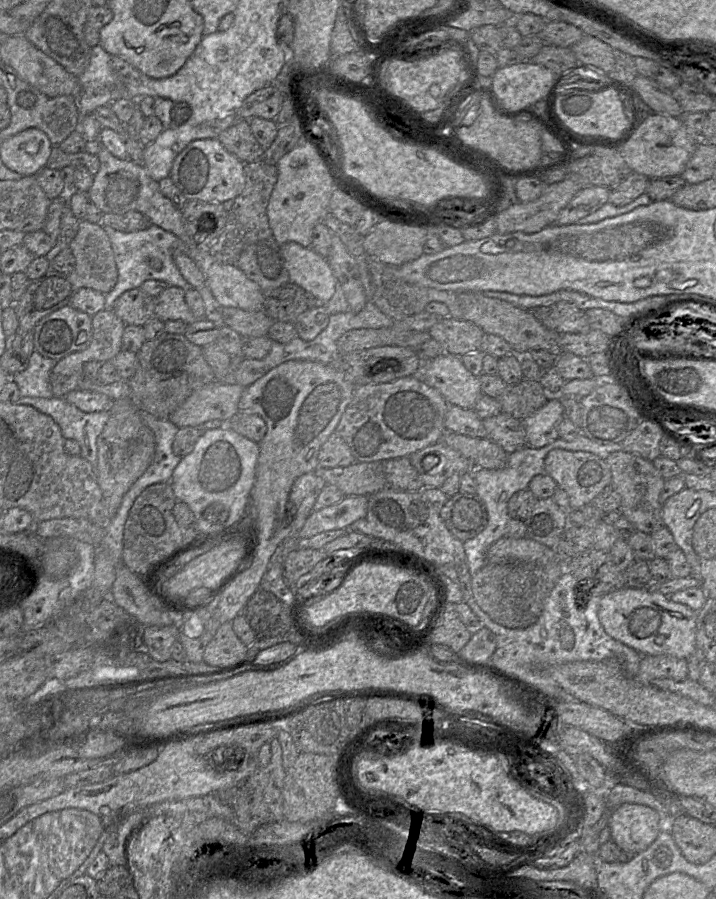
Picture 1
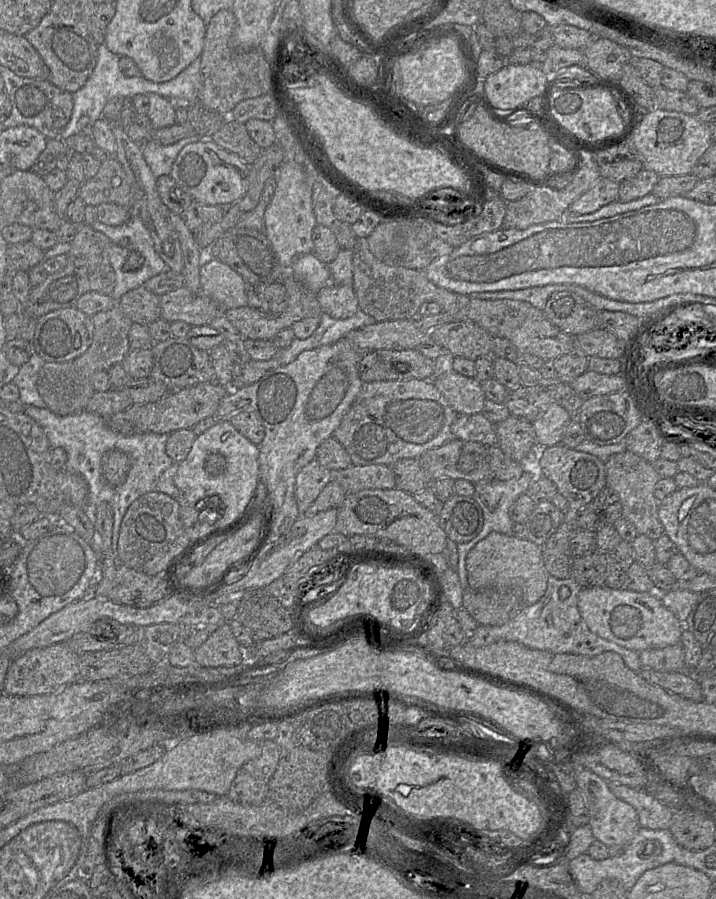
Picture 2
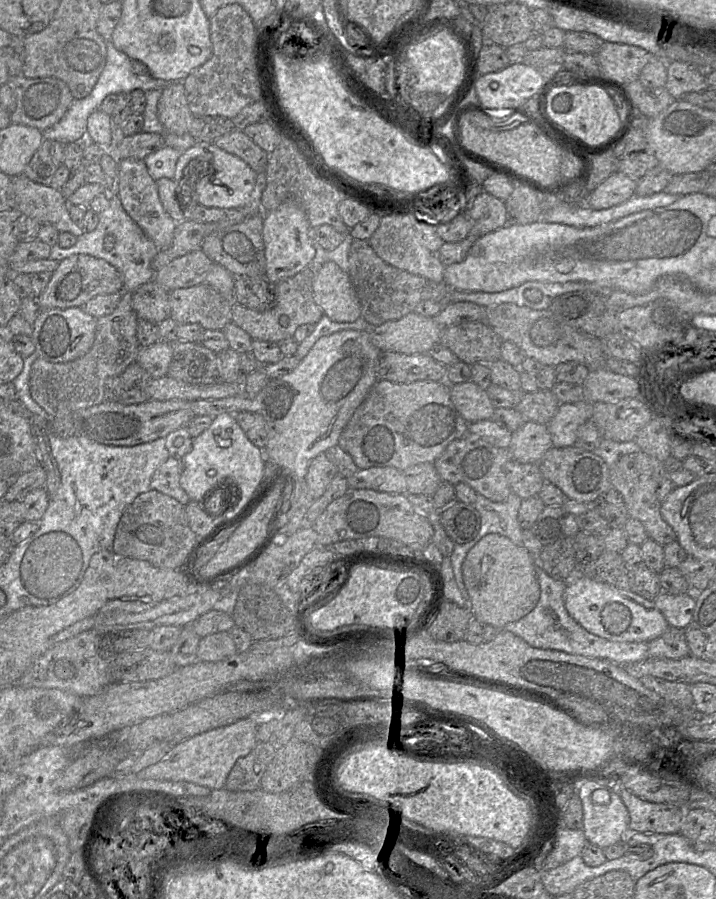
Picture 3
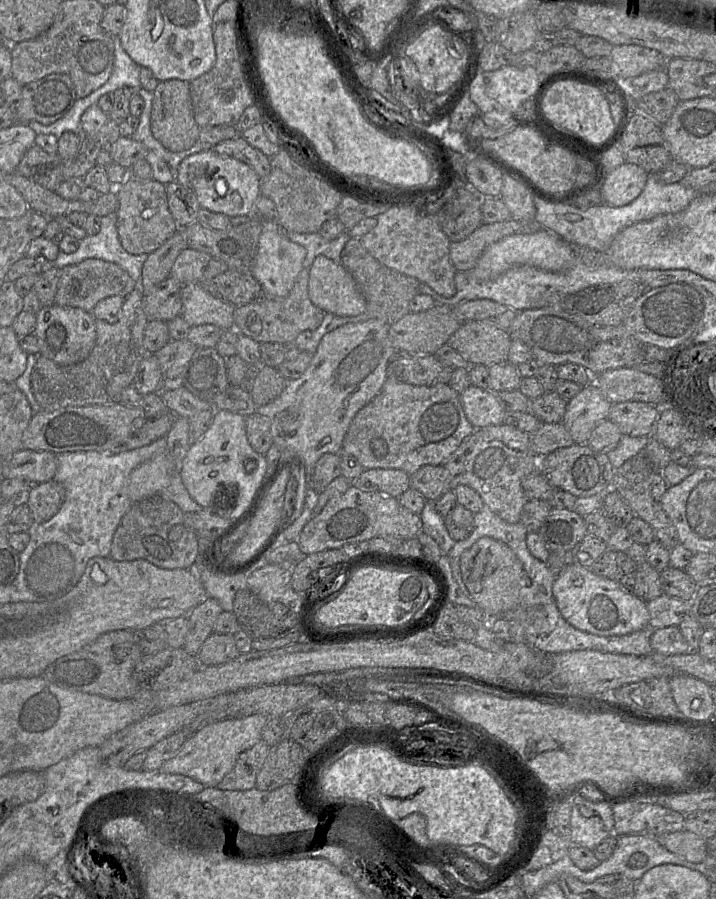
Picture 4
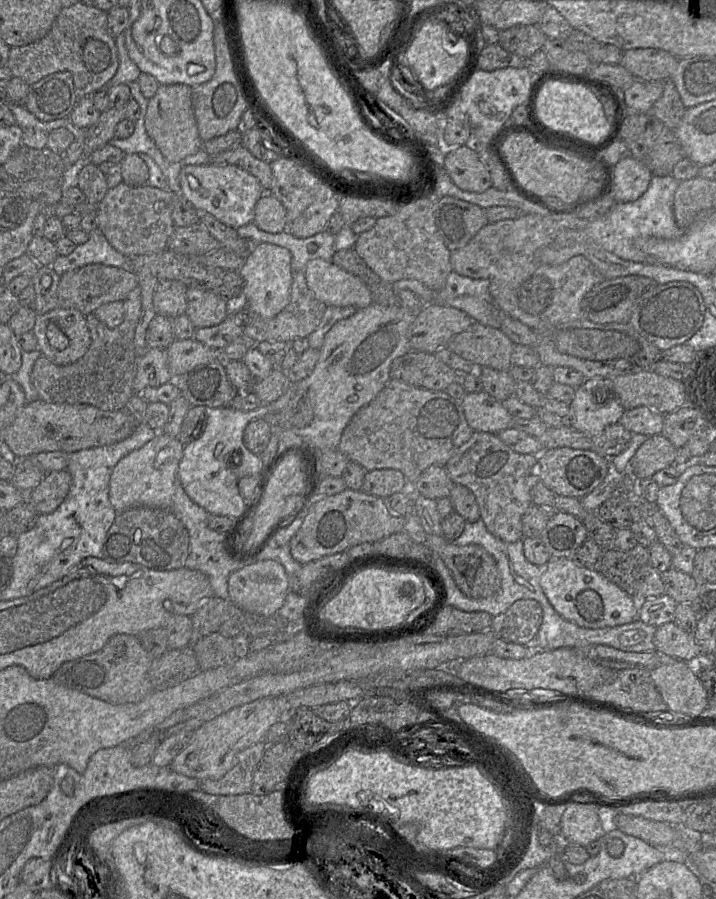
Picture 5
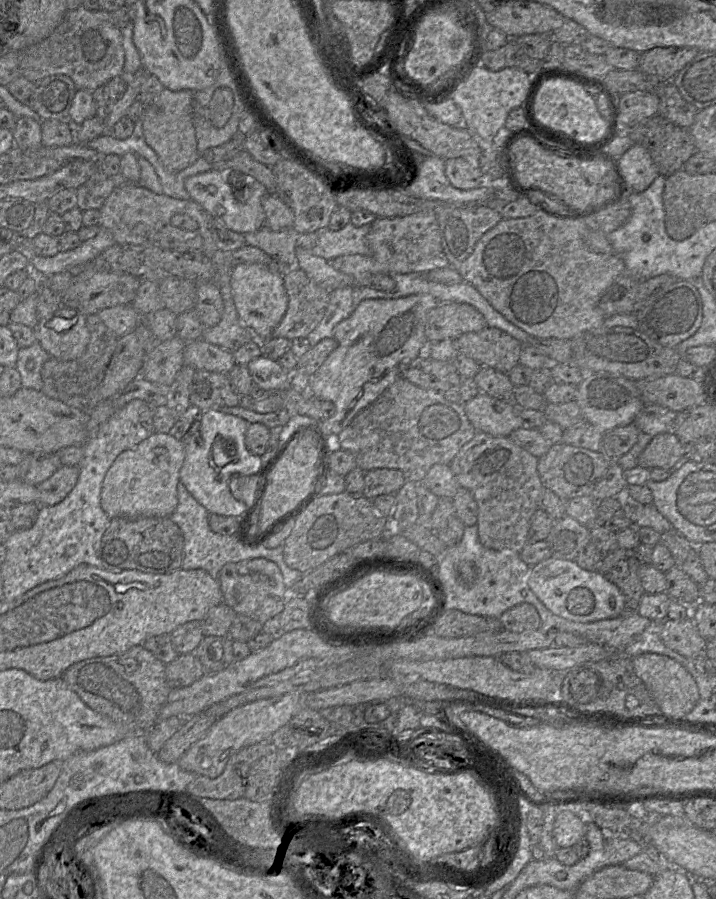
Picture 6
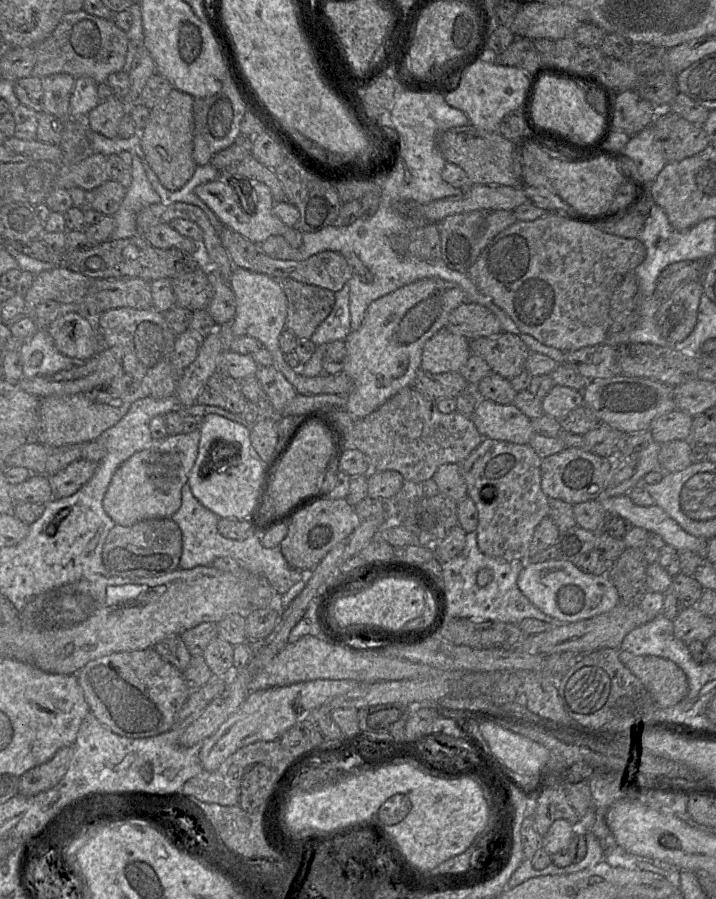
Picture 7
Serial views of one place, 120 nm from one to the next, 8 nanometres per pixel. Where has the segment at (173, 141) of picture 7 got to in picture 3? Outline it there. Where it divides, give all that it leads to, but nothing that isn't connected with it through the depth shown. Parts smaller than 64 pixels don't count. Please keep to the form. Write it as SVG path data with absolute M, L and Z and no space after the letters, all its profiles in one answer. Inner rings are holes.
M183 81L169 83L162 89L157 114L167 131L177 135L188 133L192 113L186 99Z

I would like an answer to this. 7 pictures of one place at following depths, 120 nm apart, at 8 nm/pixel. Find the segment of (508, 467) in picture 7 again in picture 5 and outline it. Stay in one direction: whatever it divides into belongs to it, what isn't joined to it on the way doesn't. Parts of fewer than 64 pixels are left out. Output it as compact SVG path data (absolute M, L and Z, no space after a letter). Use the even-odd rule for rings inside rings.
M474 431L470 439L462 444L448 460L445 469L455 485L463 485L474 494L480 513L480 519L486 529L504 542L523 539L522 518L531 503L531 489L538 479L538 455L515 452L492 433Z

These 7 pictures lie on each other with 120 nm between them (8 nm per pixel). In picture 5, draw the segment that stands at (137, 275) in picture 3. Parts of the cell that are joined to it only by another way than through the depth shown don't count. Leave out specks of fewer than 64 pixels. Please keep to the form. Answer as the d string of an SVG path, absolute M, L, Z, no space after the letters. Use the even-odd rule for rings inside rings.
M97 228L90 233L88 241L77 245L72 253L58 255L52 263L52 268L59 276L62 276L70 270L95 263L129 268L129 259L116 250Z

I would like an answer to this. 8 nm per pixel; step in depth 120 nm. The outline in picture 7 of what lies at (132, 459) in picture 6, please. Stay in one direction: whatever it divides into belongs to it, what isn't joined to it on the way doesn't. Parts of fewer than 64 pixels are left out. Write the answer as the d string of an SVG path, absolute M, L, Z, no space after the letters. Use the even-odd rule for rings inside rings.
M199 429L189 434L168 435L166 438L153 441L147 448L134 453L115 471L102 505L110 519L119 526L131 526L146 519L170 518L181 506L181 489L188 481L198 454L200 440Z

